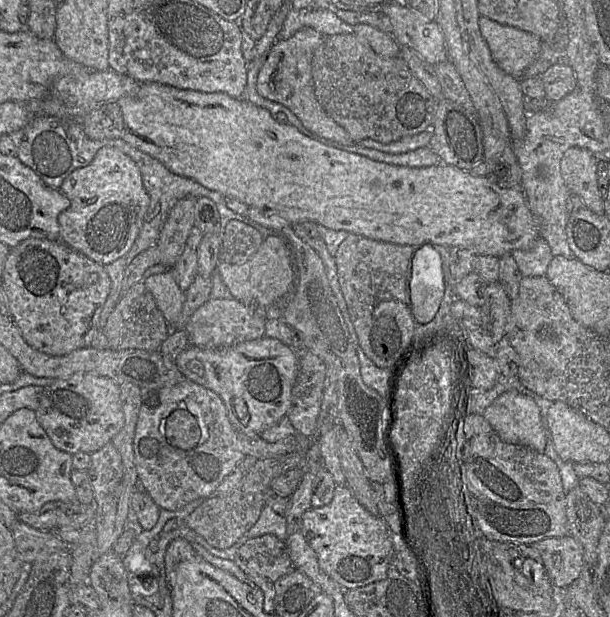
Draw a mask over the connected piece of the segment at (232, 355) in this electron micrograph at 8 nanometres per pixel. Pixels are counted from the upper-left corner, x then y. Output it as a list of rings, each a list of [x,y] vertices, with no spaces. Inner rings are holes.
[[[262,336],[215,349],[189,345],[175,362],[186,378],[221,398],[236,431],[259,435],[286,416],[291,406],[291,391],[298,374],[299,358],[290,346],[278,339]]]

